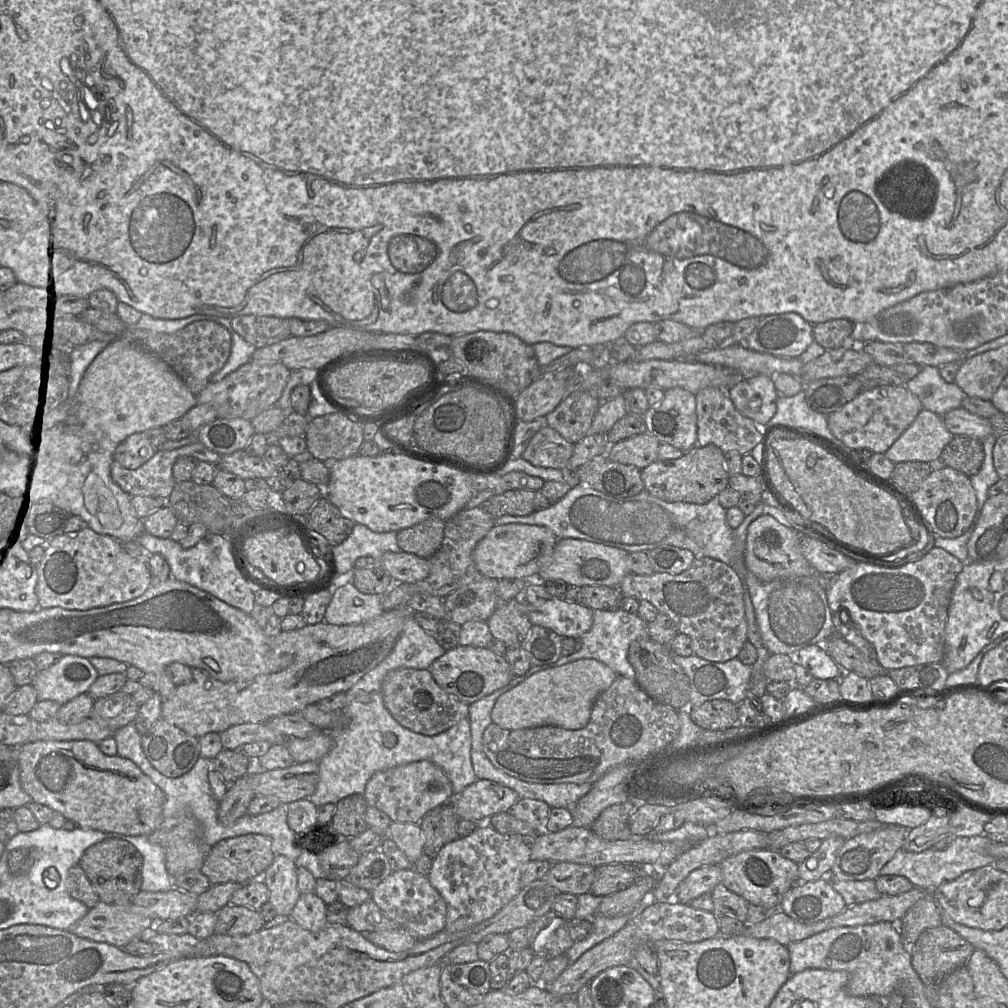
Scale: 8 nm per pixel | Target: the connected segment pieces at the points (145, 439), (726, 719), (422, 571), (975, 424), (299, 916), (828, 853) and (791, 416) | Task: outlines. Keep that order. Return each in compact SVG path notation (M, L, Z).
M138 432L119 444L114 453L114 461L127 469L135 470L150 460L158 450L151 443L147 432Z
M724 699L689 707L692 720L702 729L724 730L738 724L738 704Z
M404 551L384 553L379 565L388 572L395 583L415 583L425 579L430 572L428 559Z
M962 407L950 410L942 419L953 435L965 435L983 440L995 434L989 418L980 417Z
M315 892L302 893L289 918L306 930L319 932L328 925L326 910L326 903Z
M830 836L824 840L814 853L799 865L799 881L810 882L827 877L832 870L839 850L846 842L840 836Z
M804 390L794 396L779 395L776 405L776 413L764 428L765 430L779 425L793 426L817 433L836 446L843 447L830 431L827 416L812 410L807 405Z

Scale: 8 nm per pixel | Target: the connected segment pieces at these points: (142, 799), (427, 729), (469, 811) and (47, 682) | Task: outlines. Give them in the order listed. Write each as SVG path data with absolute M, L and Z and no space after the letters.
M43 740L30 742L17 747L18 764L20 768L20 781L23 789L29 794L33 802L38 802L49 806L56 812L62 813L68 820L76 821L81 828L90 828L103 832L115 832L127 835L146 835L154 832L163 821L163 804L165 795L163 791L131 760L119 755L108 756L104 754L98 746L98 743L89 740Z
M400 668L391 671L382 682L382 695L386 708L397 722L427 736L440 734L469 716L469 705L446 692L429 669Z
M477 779L451 801L461 820L478 822L497 813L509 812L521 799L513 789L488 779Z
M63 655L56 664L40 671L31 684L37 691L39 701L52 700L64 705L88 693L98 677L98 671L89 659Z

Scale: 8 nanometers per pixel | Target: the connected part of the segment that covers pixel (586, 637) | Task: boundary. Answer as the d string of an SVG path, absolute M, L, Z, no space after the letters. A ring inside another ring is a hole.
M619 608L616 610L593 610L592 627L581 636L582 647L568 655L562 655L556 662L545 665L532 665L524 674L526 678L532 674L561 666L578 659L595 659L611 667L618 675L636 680L636 674L633 666L628 660L628 649L630 644L638 638L648 637L648 623L642 619L638 613L629 613Z

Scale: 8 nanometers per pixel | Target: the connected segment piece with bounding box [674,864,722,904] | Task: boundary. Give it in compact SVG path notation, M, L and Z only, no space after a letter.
M719 864L706 865L693 870L678 886L675 899L688 904L693 899L710 893L713 888L722 883L722 871Z

